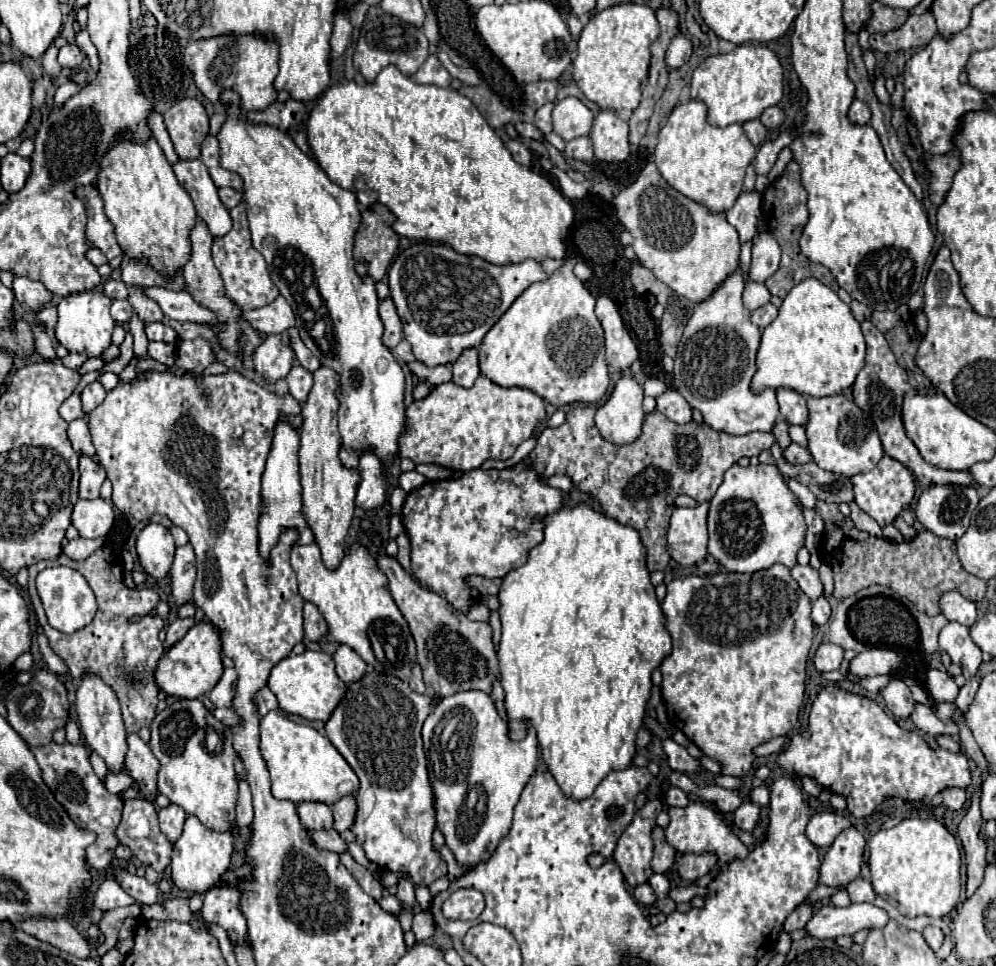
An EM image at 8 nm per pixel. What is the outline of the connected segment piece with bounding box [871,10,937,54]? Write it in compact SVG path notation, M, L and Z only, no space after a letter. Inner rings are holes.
M927 10L921 16L911 14L909 20L899 30L893 30L885 36L873 34L871 46L883 54L907 50L907 48L917 48L917 46L925 46L935 36L935 32L937 32L935 16L931 14L931 10Z

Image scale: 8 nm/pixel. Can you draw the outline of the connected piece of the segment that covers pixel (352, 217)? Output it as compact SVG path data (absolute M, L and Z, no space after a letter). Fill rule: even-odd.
M227 88L219 96L219 104L225 110L225 122L217 134L221 166L239 174L243 178L247 200L247 220L253 238L253 246L263 254L269 274L279 288L281 296L291 304L297 320L297 330L303 344L313 352L313 356L323 364L341 374L341 406L339 406L339 432L343 446L347 450L361 450L373 446L375 454L381 460L391 460L397 452L397 438L403 432L405 406L403 406L403 388L405 378L403 370L393 358L391 350L381 344L383 324L377 314L377 294L373 280L361 280L353 270L353 238L357 224L361 220L357 196L351 190L345 190L331 182L321 166L289 138L287 132L269 126L251 122L243 108L241 98L233 88ZM361 372L363 382L359 388L351 386L349 374Z

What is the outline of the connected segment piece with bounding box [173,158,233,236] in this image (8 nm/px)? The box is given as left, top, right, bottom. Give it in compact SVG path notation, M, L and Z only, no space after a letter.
M177 160L173 164L173 172L179 184L189 192L191 200L195 202L197 216L205 220L211 234L223 236L225 232L229 232L229 228L233 226L229 210L221 204L217 196L217 186L213 184L203 160Z

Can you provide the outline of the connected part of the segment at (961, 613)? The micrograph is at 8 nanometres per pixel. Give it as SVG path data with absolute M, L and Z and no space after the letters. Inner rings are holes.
M957 590L943 592L943 594L939 596L939 608L941 608L941 614L943 614L947 620L955 620L955 622L965 624L965 626L971 626L971 624L977 620L975 602L967 600L967 598L961 596Z

